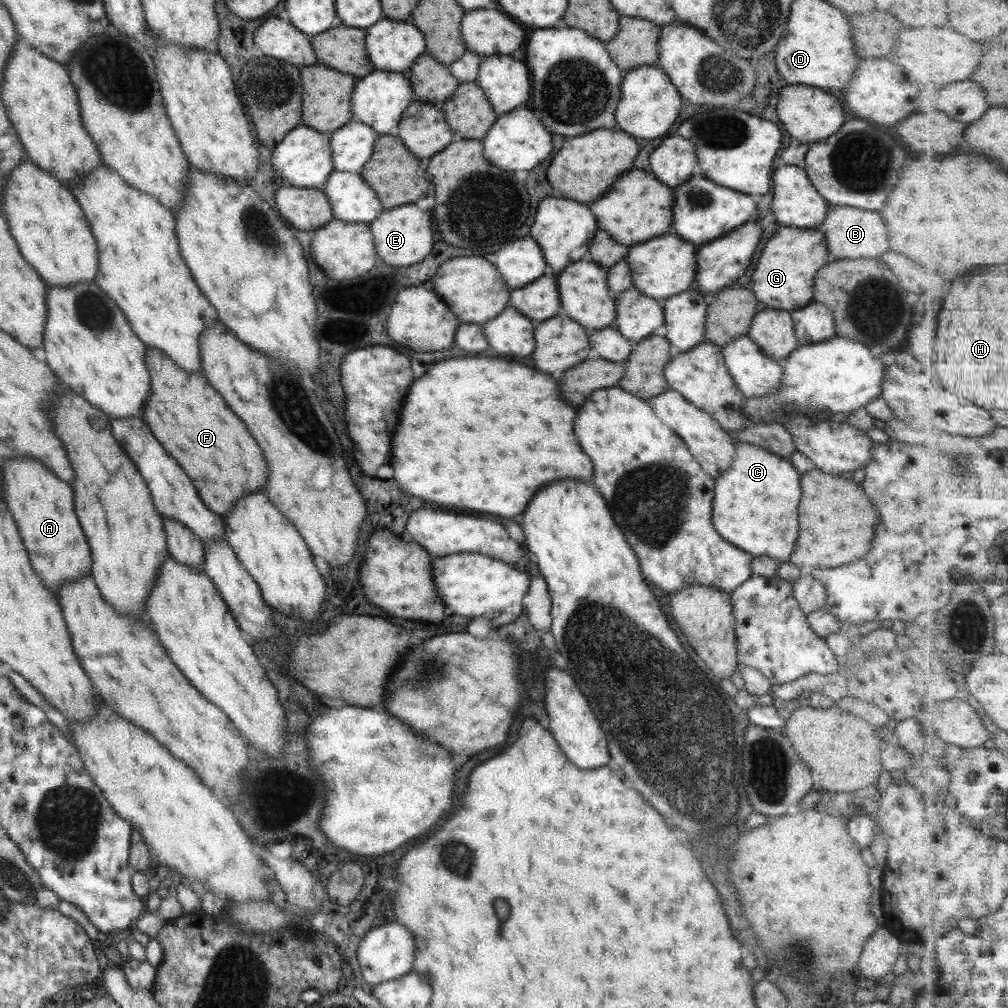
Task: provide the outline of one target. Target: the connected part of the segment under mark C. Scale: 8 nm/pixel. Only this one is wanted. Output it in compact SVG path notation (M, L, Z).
M737 442L736 446L735 458L731 460L729 468L719 478L715 478L711 500L711 524L725 542L752 557L764 556L779 562L787 562L795 546L795 530L797 530L795 506L799 502L799 476L786 458L778 457L747 442Z

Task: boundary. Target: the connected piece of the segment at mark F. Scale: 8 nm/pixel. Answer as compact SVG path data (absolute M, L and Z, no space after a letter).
M154 348L145 350L143 362L151 378L148 384L149 398L145 400L145 408L143 408L143 420L147 422L157 442L177 460L179 468L189 476L189 480L199 492L201 502L211 512L223 518L225 514L229 514L231 502L235 502L235 498L241 498L243 494L249 494L251 490L259 490L263 486L265 476L267 476L267 466L263 462L259 446L247 434L241 420L233 412L227 410L221 396L211 386L207 386L203 376L179 370L179 366L175 366L164 352L159 352Z

